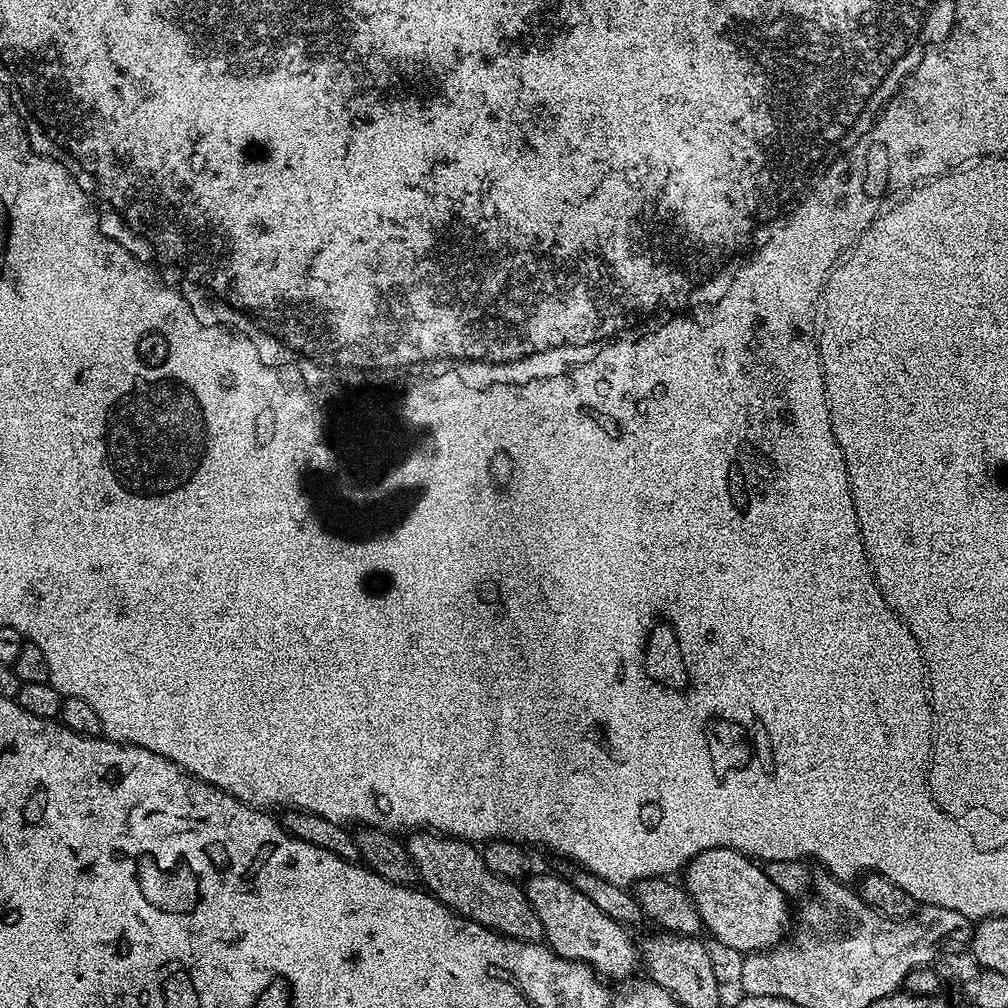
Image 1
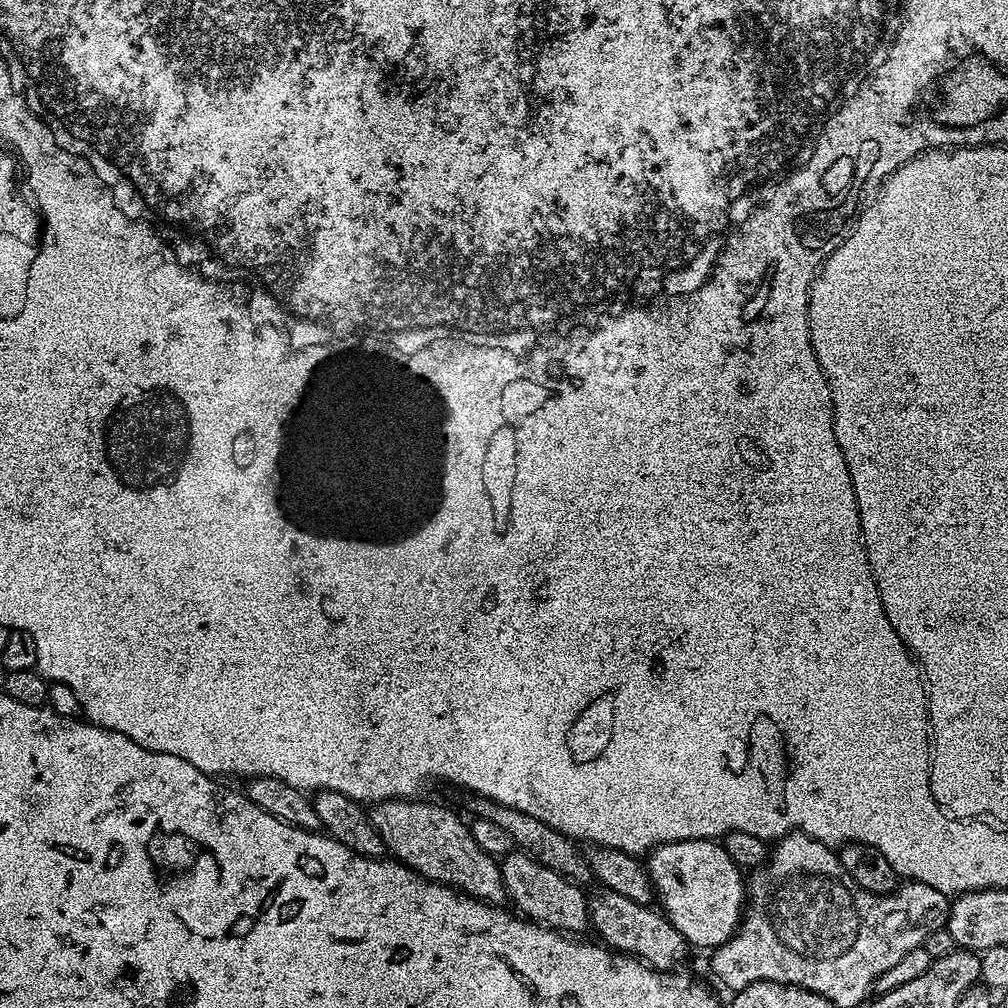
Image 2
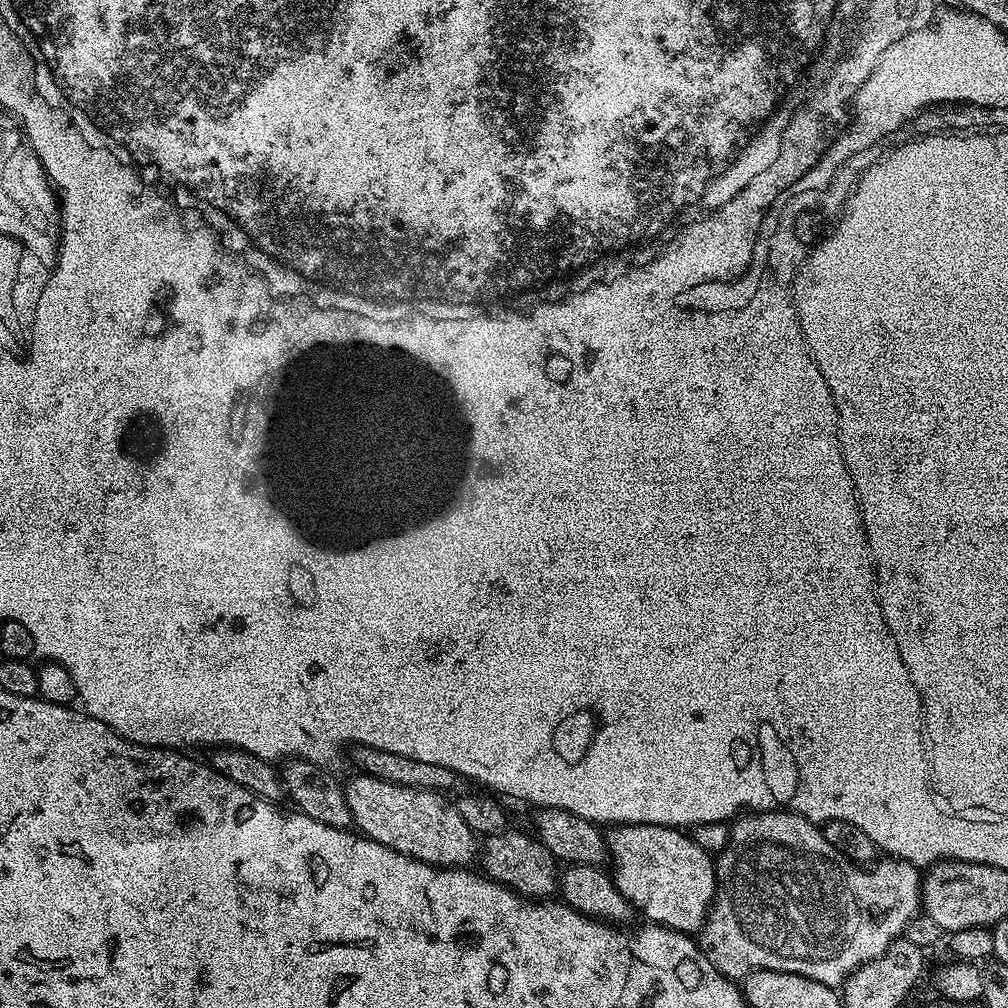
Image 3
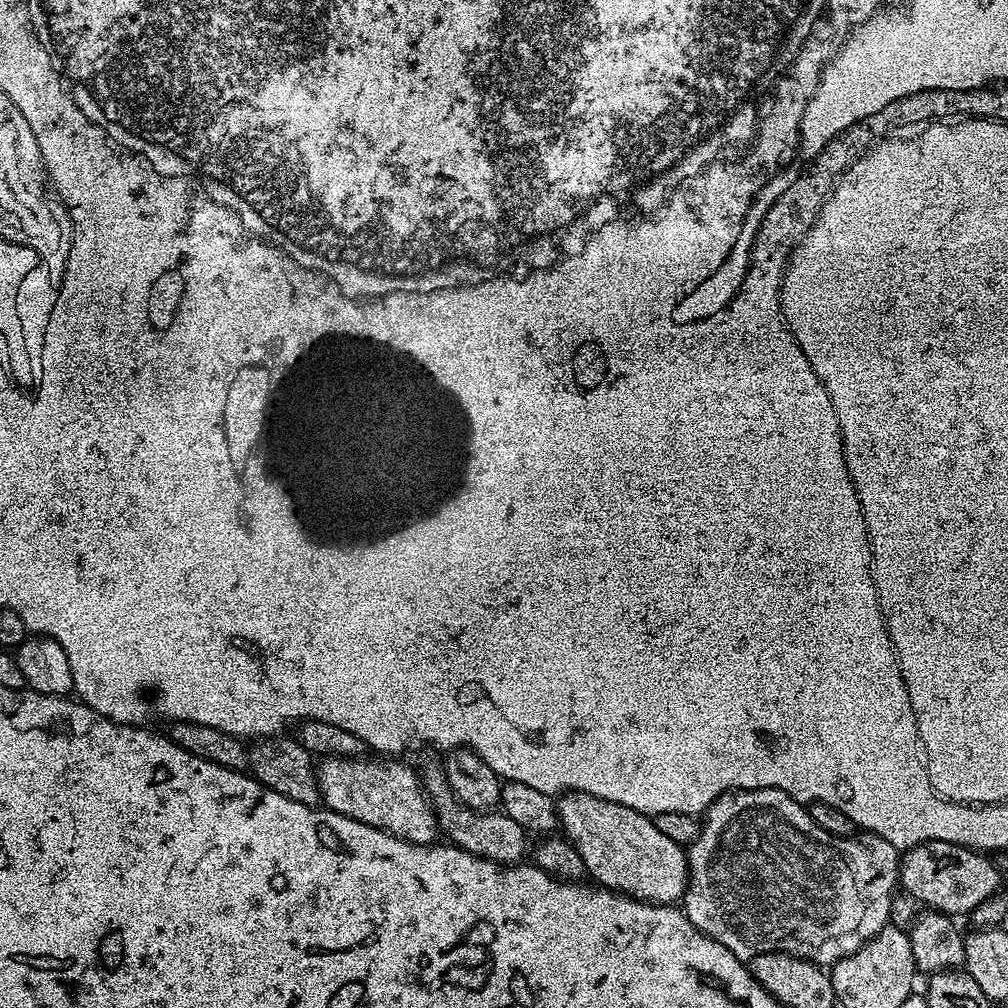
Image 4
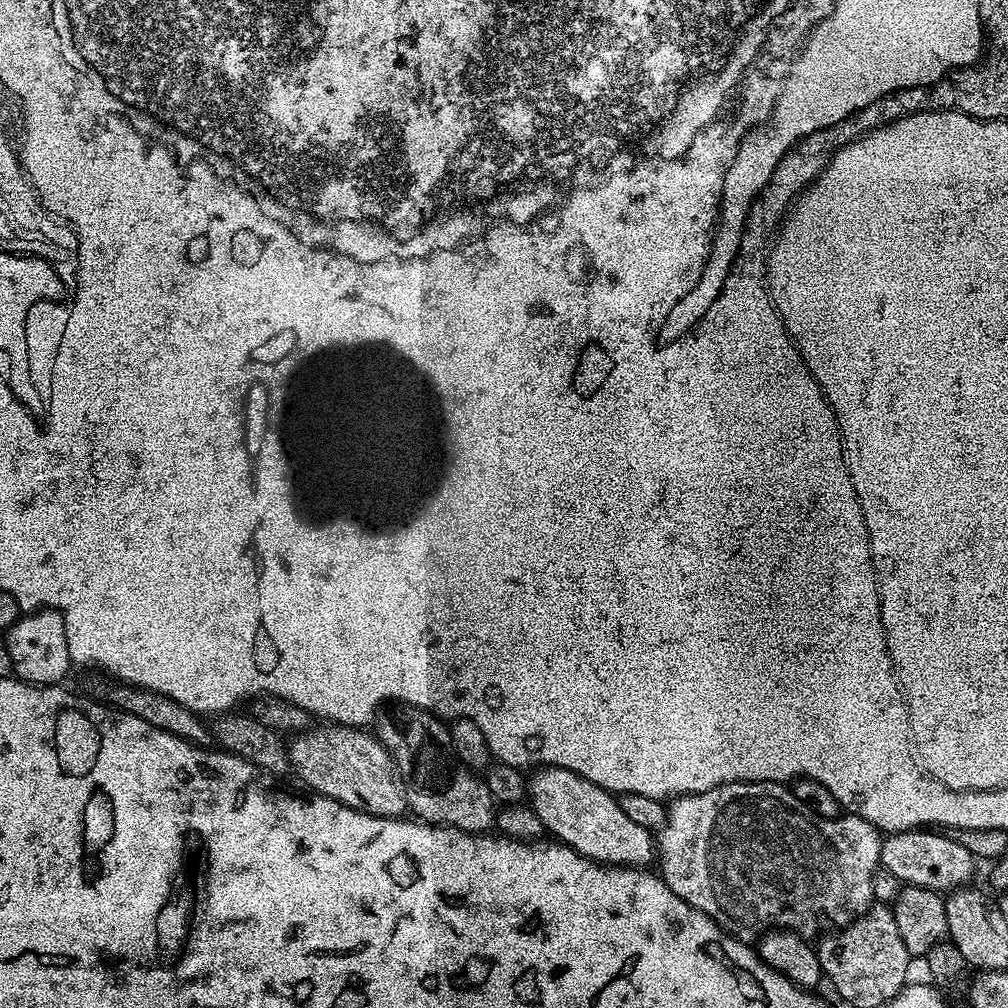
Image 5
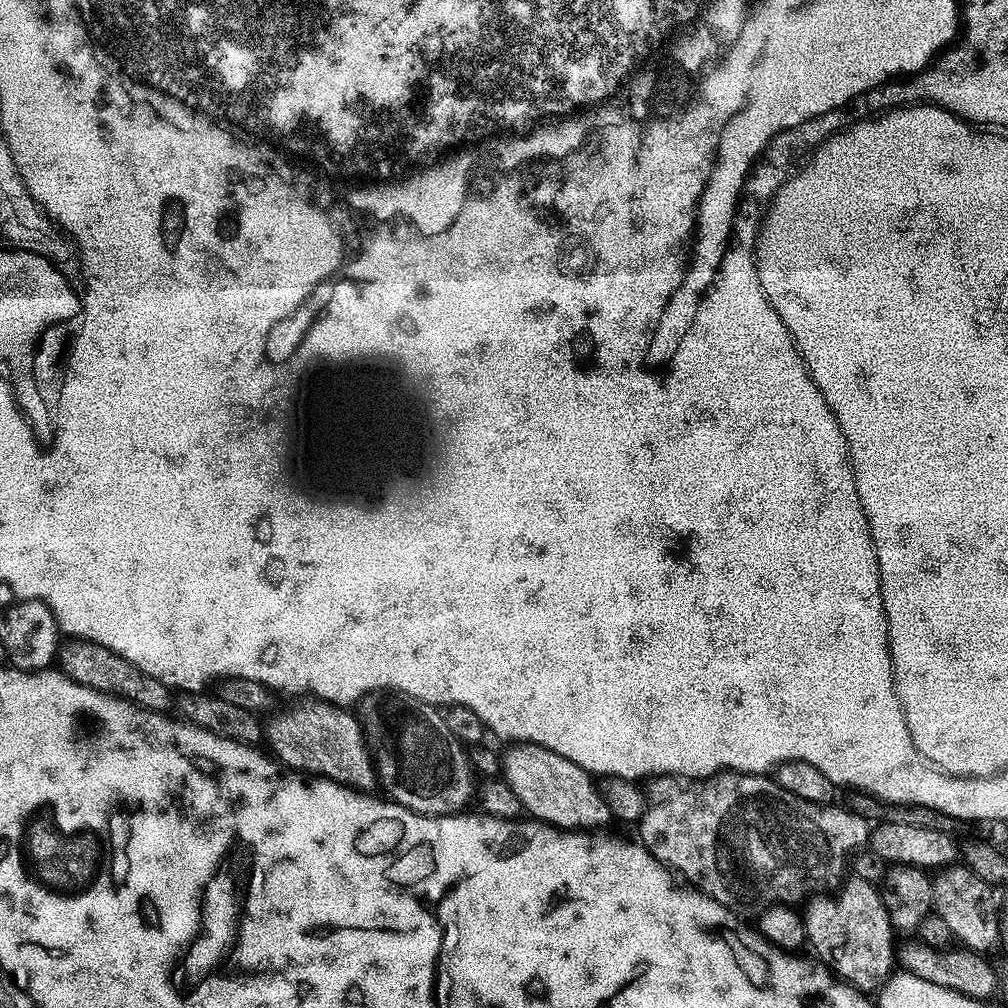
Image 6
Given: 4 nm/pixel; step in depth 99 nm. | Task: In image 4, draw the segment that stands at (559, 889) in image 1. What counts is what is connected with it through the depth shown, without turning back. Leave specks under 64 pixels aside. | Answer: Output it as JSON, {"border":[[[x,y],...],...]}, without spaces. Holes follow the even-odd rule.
{"border":[[[428,760],[422,771],[422,787],[428,797],[432,811],[436,813],[436,822],[441,833],[457,848],[465,848],[470,854],[492,860],[495,864],[511,866],[525,859],[524,851],[528,848],[529,833],[524,831],[514,818],[499,810],[472,811],[461,804],[448,785],[445,765],[440,760]]]}

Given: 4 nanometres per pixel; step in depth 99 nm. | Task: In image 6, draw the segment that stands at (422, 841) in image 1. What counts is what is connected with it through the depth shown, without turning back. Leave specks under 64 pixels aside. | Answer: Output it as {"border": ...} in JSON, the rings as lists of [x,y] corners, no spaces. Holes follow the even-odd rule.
{"border":[[[304,698],[301,704],[292,704],[281,712],[276,712],[266,720],[266,744],[271,755],[278,758],[279,763],[288,770],[301,770],[306,774],[322,776],[325,780],[334,780],[357,790],[371,789],[371,784],[377,783],[376,770],[364,739],[364,730],[359,719],[352,716],[347,707],[339,704],[327,704],[324,700]]]}

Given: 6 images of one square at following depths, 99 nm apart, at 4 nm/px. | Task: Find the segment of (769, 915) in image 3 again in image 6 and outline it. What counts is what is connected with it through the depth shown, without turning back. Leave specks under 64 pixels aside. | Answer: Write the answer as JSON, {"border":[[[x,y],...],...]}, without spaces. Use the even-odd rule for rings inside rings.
{"border":[[[727,771],[705,776],[703,780],[653,776],[647,784],[644,812],[638,821],[639,843],[673,873],[684,875],[696,891],[704,892],[737,914],[748,911],[756,914],[772,904],[796,906],[813,894],[835,889],[845,879],[850,857],[870,840],[869,821],[847,807],[804,801],[764,774]]]}

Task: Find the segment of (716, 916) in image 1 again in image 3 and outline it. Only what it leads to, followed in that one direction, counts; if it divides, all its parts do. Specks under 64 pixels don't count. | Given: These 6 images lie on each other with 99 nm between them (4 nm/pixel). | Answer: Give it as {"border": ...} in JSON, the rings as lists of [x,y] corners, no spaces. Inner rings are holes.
{"border":[[[618,824],[606,832],[610,875],[616,881],[616,888],[626,898],[637,913],[644,915],[645,921],[663,924],[679,932],[699,933],[703,928],[712,899],[716,897],[716,861],[713,853],[702,850],[698,842],[692,840],[687,831],[666,826],[649,824]]]}

